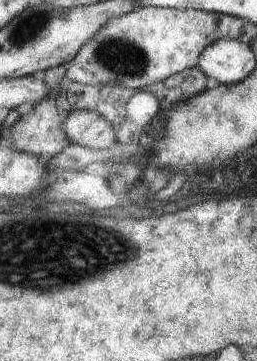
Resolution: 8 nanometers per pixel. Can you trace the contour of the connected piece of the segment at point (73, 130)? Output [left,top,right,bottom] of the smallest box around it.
[61,110,116,150]

